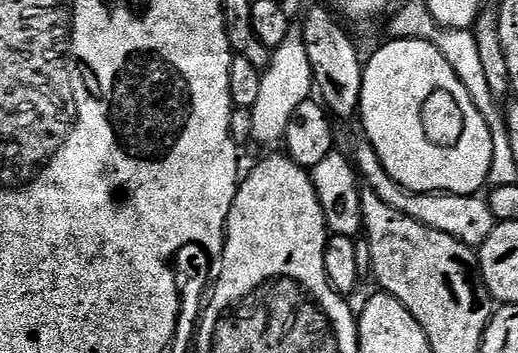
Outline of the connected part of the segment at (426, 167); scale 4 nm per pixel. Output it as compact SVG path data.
M395 38L389 39L389 41L389 44L382 45L369 60L367 57L364 64L358 120L364 123L364 132L368 135L365 136L367 143L374 146L386 174L390 174L390 178L394 178L394 182L402 185L407 192L449 192L452 196L477 195L481 191L480 187L485 187L488 184L490 162L492 161L492 139L490 138L490 130L486 126L486 118L482 114L478 114L478 106L474 106L470 94L466 94L466 86L462 86L458 74L454 74L454 70L450 70L450 62L446 62L446 58L442 58L442 54L430 42L397 40Z

